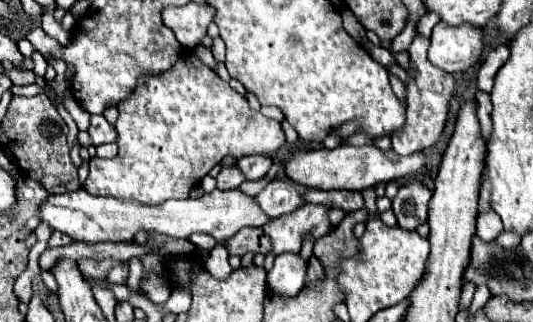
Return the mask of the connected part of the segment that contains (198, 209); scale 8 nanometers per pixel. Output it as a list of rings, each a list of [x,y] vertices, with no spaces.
[[[77,189],[73,193],[49,195],[49,199],[41,205],[41,221],[49,223],[53,231],[67,233],[73,239],[85,243],[133,241],[133,235],[137,231],[159,231],[179,239],[187,239],[193,231],[209,233],[219,244],[209,252],[205,268],[213,277],[225,279],[233,269],[223,241],[235,235],[241,227],[263,227],[271,219],[267,213],[261,213],[261,207],[255,203],[255,197],[245,195],[239,189],[215,189],[213,193],[207,193],[199,199],[169,199],[161,205],[141,205],[137,201],[123,201],[115,197],[93,197],[85,189]]]

